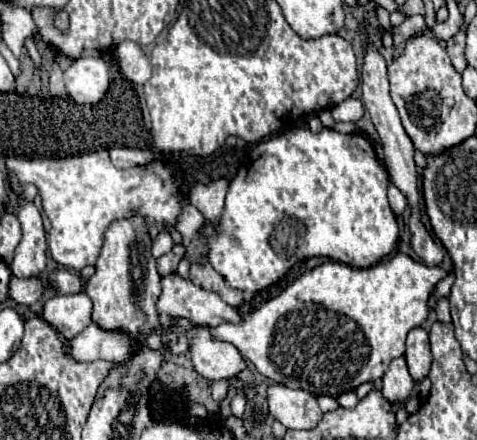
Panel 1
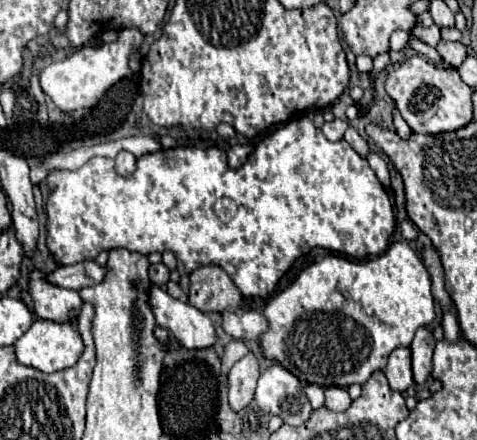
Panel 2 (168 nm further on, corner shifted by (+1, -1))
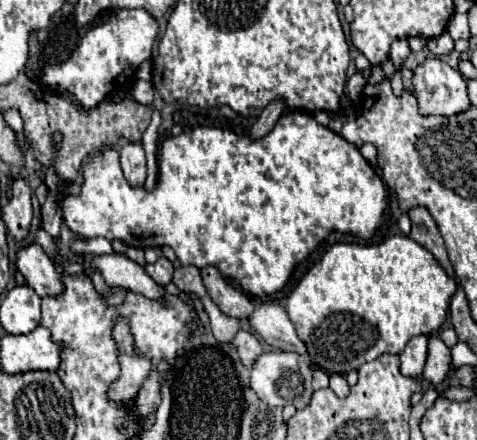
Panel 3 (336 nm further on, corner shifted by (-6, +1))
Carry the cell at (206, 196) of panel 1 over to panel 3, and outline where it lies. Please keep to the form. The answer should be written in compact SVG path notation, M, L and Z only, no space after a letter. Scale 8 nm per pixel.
M282 99L270 101L270 103L266 105L266 109L260 113L260 117L256 119L256 123L252 125L252 129L250 129L250 137L260 139L260 137L264 137L266 133L270 133L272 127L276 125L276 121L280 119L280 115L282 115L284 111L286 111L286 105L284 105Z

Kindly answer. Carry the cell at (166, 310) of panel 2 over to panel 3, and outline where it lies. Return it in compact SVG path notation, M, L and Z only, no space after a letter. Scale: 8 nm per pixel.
M118 253L100 255L92 261L92 265L104 275L110 287L124 287L124 289L142 293L144 297L152 297L152 299L162 299L164 295L164 287L154 283L144 273L144 269L132 259L128 259L126 255L118 255Z

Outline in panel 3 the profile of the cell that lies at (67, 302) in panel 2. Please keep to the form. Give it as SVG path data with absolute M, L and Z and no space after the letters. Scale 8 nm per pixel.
M30 243L22 247L16 253L16 267L26 277L26 283L40 295L58 295L64 291L64 285L60 281L60 275L56 273L56 267L52 265L50 257L44 253L44 249L36 243Z

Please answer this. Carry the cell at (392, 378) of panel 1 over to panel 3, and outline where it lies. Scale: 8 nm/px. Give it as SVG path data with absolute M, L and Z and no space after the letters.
M428 335L412 337L400 353L400 371L406 377L420 377L428 357Z

